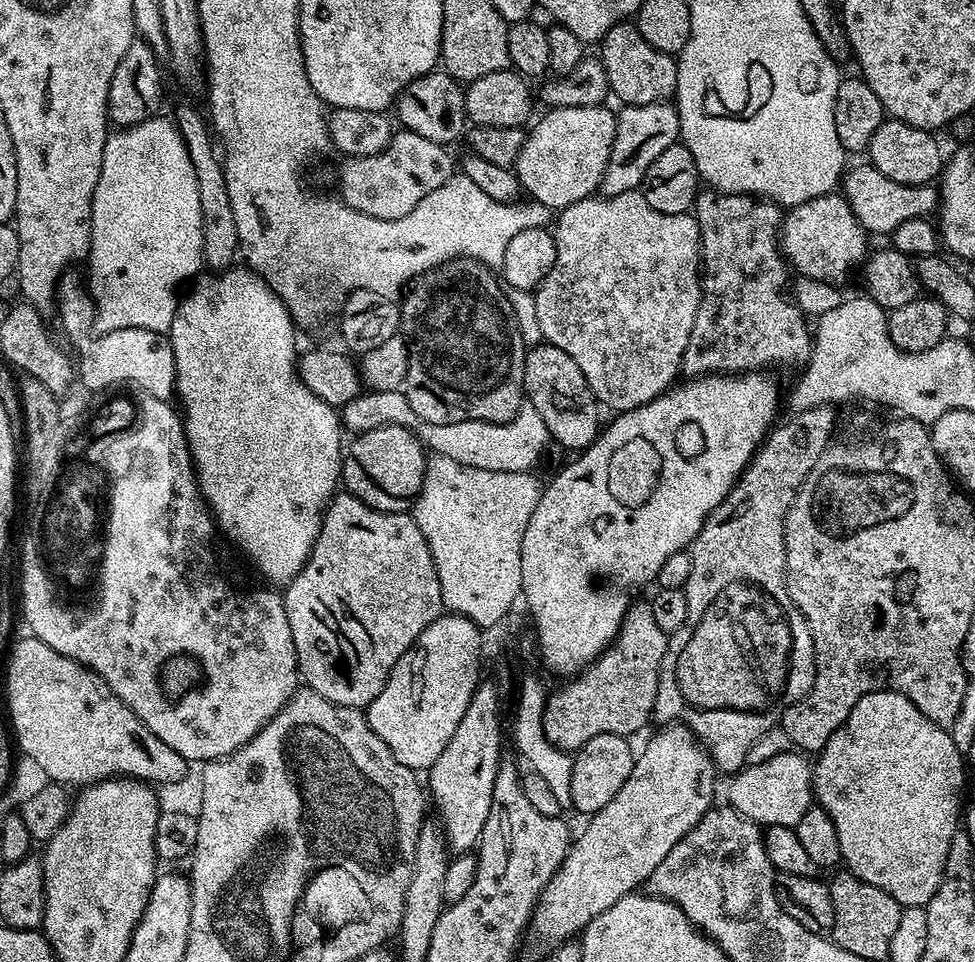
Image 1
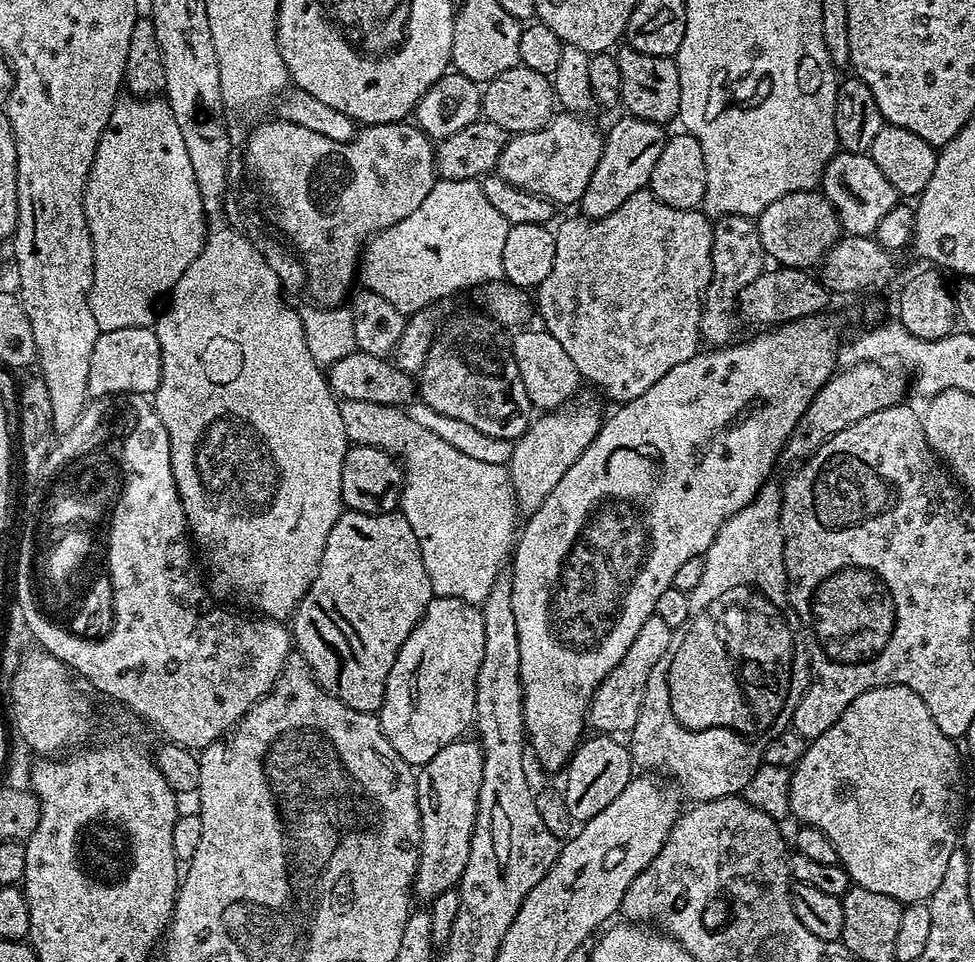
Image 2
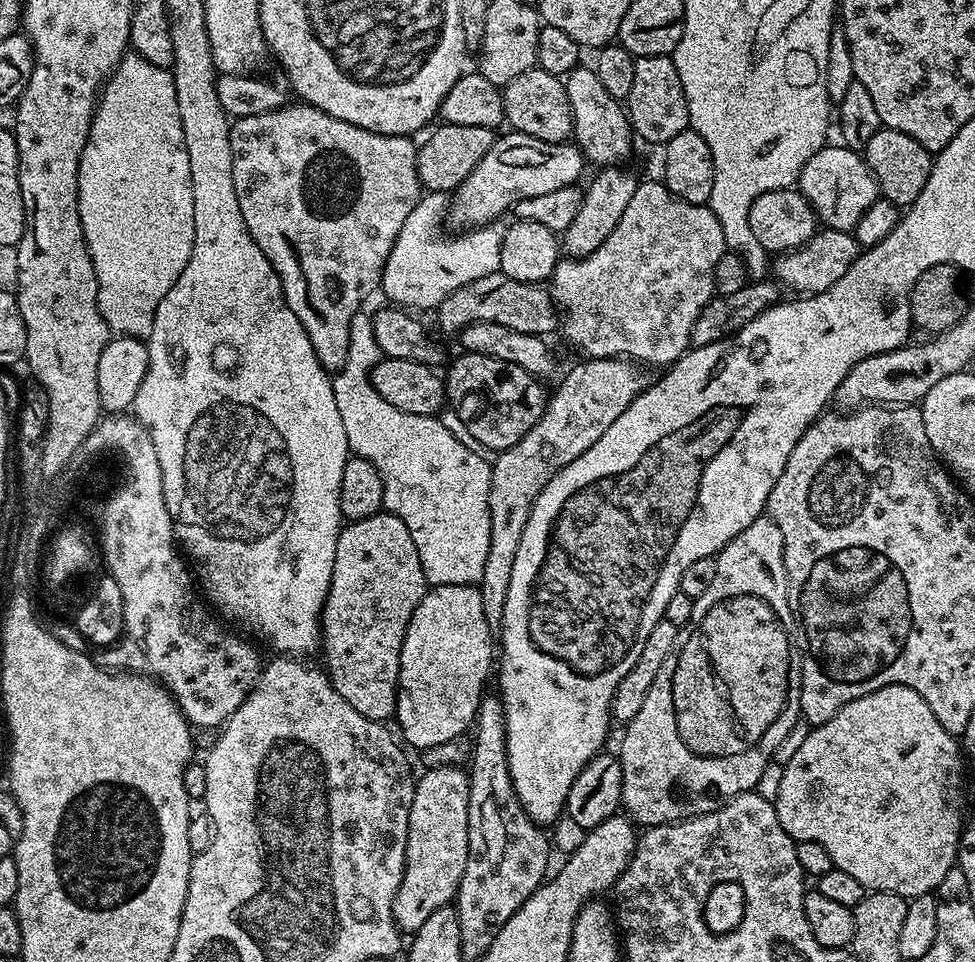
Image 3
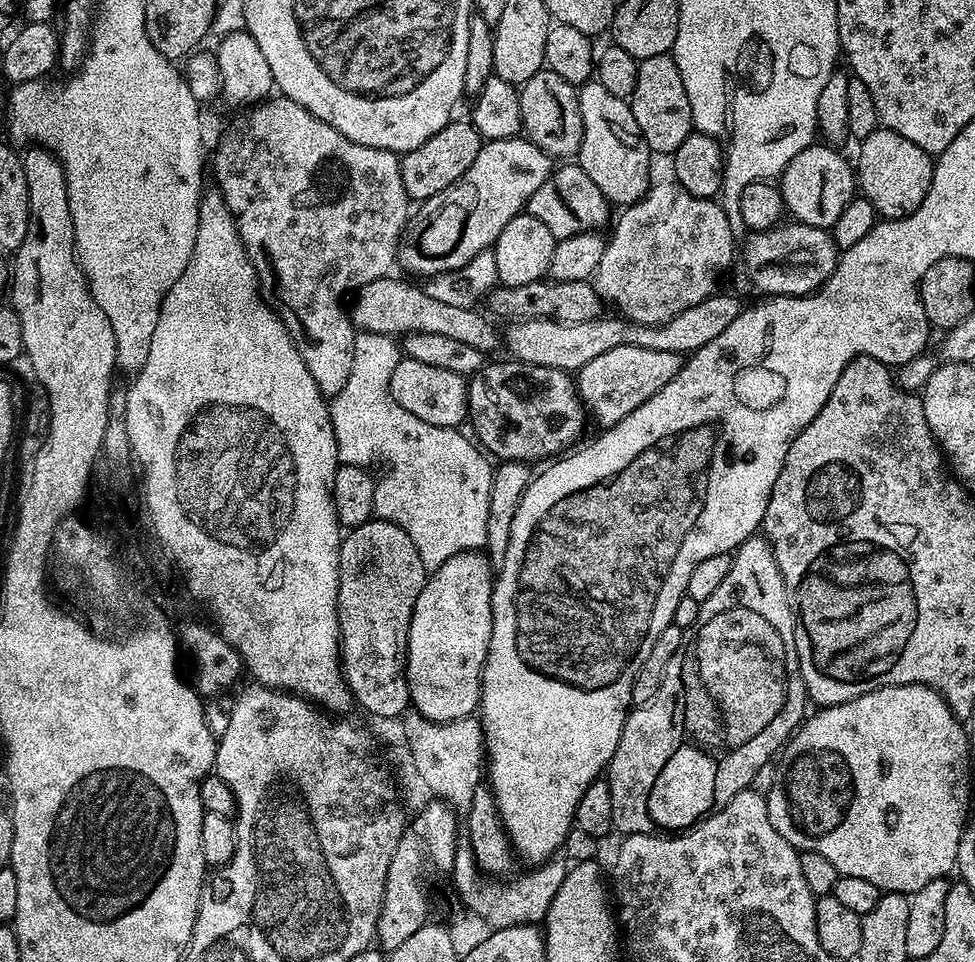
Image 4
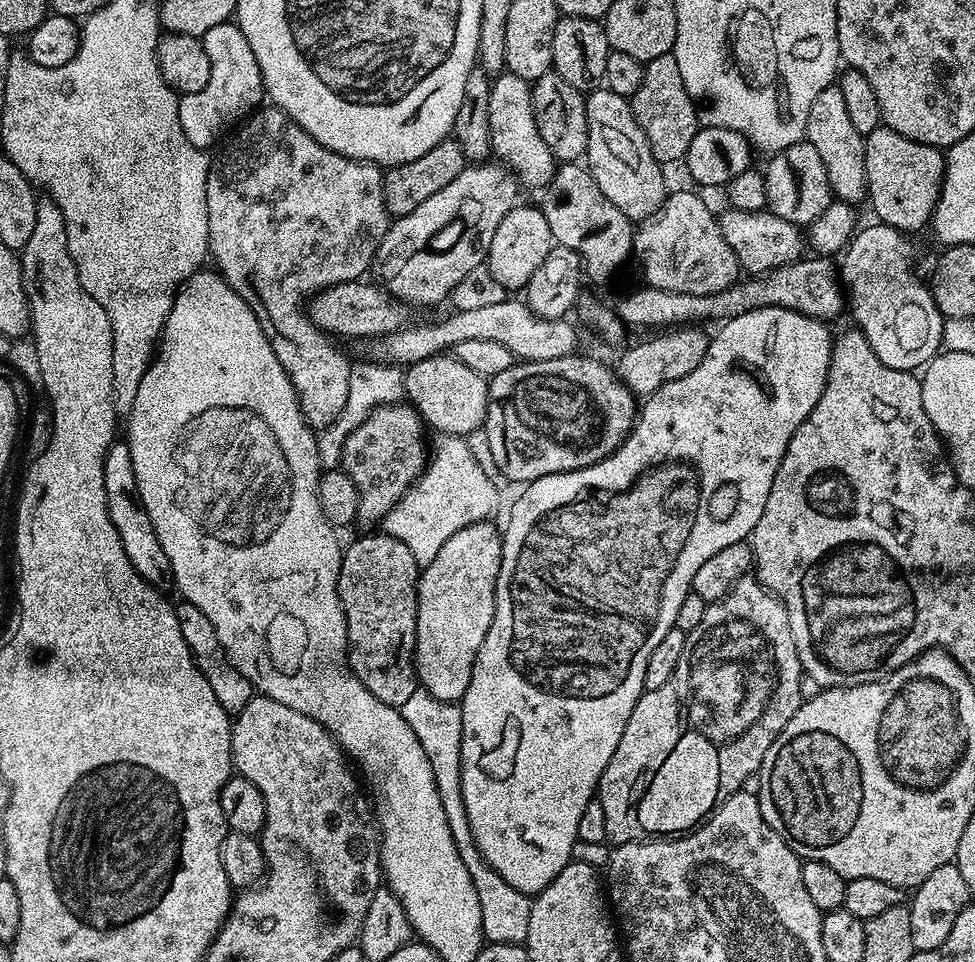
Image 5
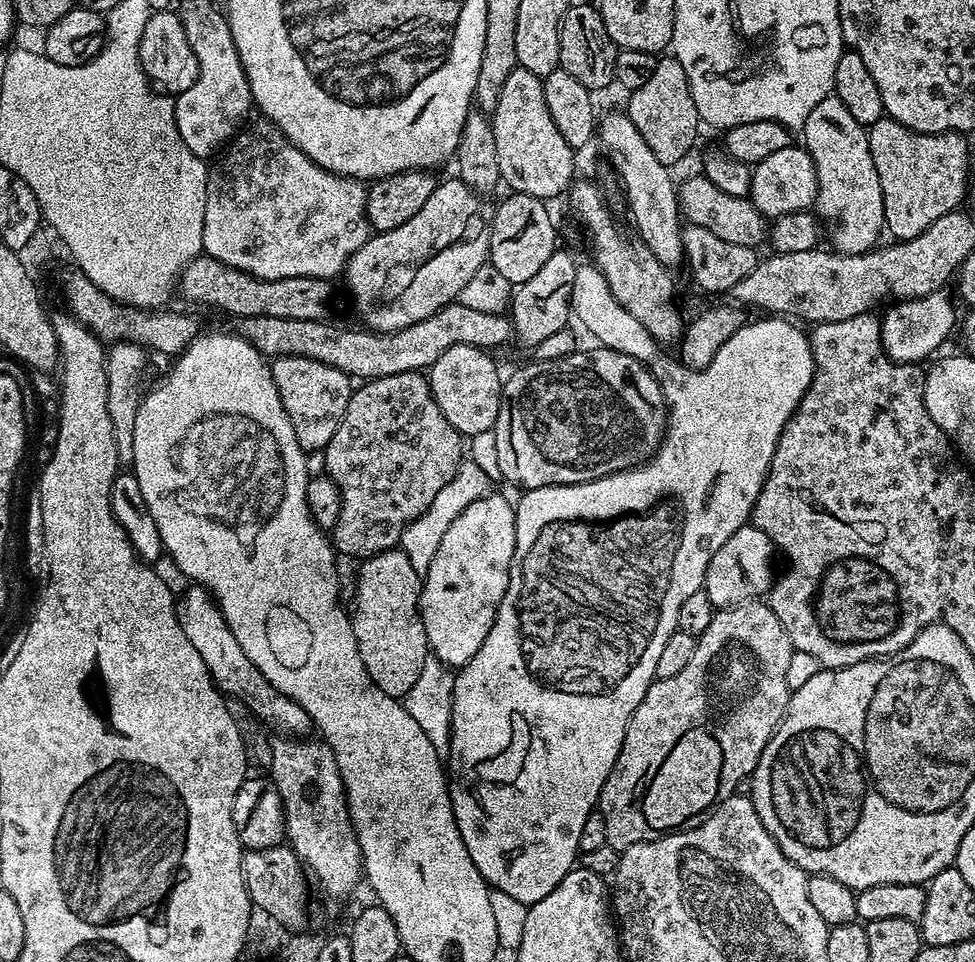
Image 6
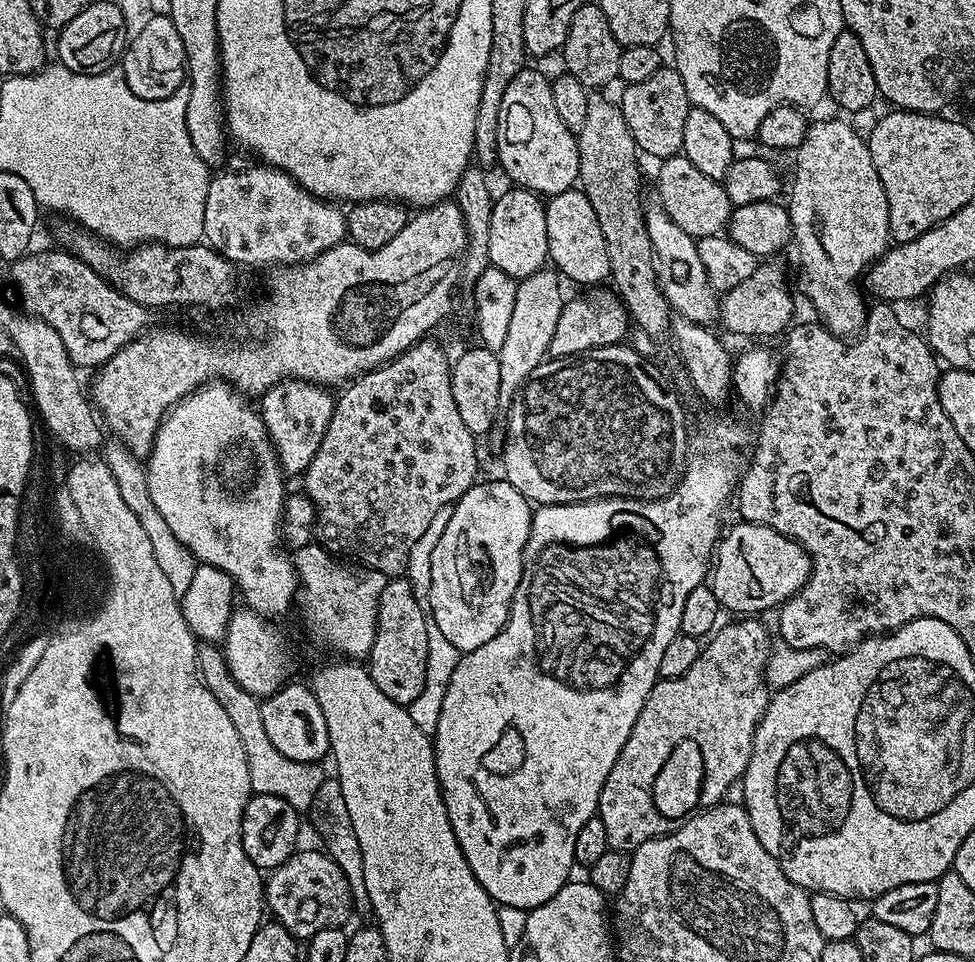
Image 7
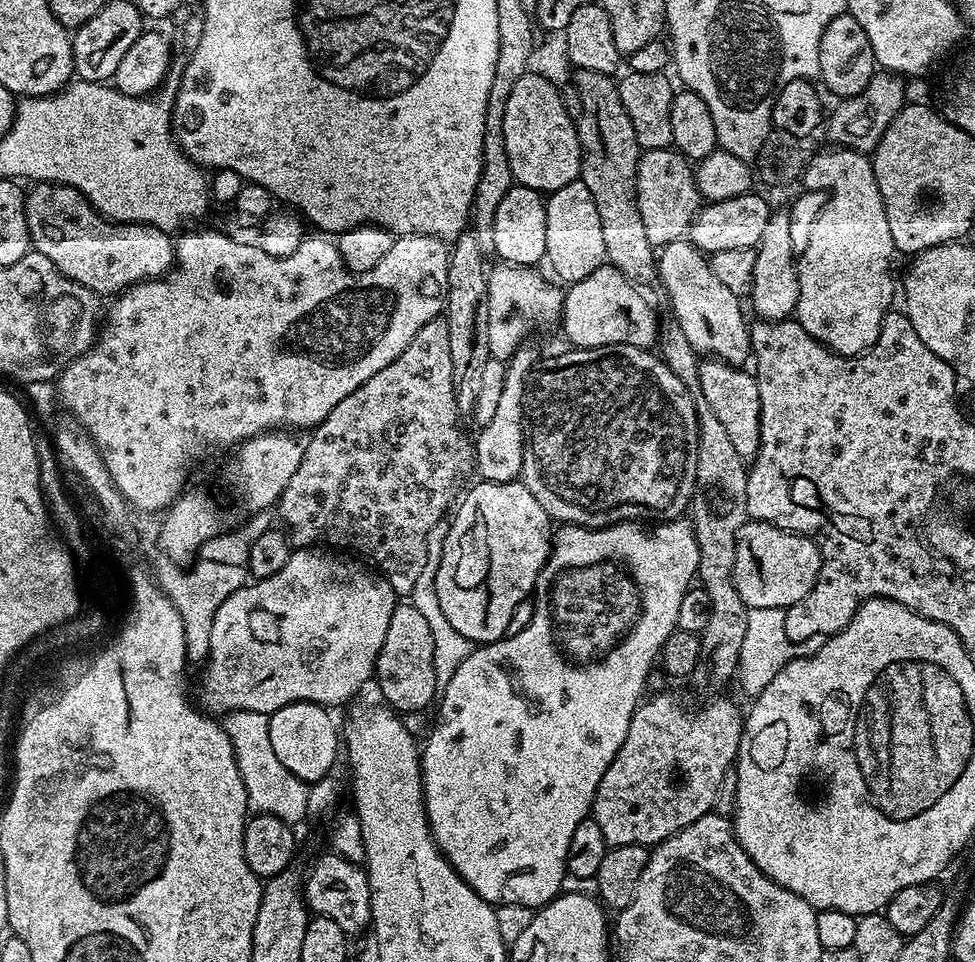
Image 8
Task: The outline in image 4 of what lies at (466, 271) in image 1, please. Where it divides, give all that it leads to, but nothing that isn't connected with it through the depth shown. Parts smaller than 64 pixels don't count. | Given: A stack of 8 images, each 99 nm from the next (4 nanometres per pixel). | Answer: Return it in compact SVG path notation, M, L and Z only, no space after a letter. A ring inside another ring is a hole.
M485 363L484 367L468 380L468 420L476 432L479 447L487 450L500 462L533 462L532 460L544 459L547 461L567 453L577 443L575 440L583 434L584 420L586 421L586 409L580 401L580 393L576 390L573 377L550 366L511 363Z

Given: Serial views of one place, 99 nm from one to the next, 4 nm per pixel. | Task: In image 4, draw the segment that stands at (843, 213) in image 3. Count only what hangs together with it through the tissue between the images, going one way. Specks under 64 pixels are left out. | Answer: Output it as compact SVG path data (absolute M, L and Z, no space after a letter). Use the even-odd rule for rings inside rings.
M813 142L806 146L806 150L802 150L802 154L796 154L790 160L786 170L778 177L778 187L787 215L793 221L830 230L838 222L838 218L842 218L848 203L854 199L858 185L850 160L820 143Z

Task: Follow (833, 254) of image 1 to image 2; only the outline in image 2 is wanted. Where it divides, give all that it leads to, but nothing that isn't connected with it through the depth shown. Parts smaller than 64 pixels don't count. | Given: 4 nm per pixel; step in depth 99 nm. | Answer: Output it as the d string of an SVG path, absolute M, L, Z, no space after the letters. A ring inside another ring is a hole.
M819 190L786 194L778 198L778 202L770 202L770 206L766 206L766 210L755 217L755 221L765 257L786 268L808 270L819 265L842 235L834 206L830 206L824 193Z

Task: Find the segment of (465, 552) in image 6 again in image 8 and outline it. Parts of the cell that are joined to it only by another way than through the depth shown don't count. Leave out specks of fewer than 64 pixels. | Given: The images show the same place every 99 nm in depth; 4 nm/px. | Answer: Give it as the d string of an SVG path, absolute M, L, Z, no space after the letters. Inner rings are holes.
M480 480L462 500L463 496L455 505L456 517L448 524L448 533L442 546L442 558L436 575L438 606L442 606L442 614L446 614L450 626L454 626L454 630L458 630L462 638L471 640L476 646L492 644L495 640L504 639L513 627L512 615L515 614L516 607L523 602L527 592L529 595L535 589L536 579L552 551L554 524L546 510L538 506L538 498L530 494L526 485L515 480Z

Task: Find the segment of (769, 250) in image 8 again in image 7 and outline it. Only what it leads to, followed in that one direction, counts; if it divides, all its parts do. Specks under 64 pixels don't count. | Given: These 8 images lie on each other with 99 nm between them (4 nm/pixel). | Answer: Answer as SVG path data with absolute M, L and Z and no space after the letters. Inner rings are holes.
M768 258L757 263L754 274L750 278L745 278L739 286L734 286L734 290L723 293L720 302L719 323L724 324L728 332L733 332L736 336L776 336L787 333L792 320L792 292L788 289L788 276L784 273L782 265L776 258Z

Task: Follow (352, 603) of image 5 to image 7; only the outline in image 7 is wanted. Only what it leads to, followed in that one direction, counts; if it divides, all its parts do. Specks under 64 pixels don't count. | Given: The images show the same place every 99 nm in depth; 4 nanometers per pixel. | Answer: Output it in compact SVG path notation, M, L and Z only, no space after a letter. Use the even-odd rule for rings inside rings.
M392 578L382 590L382 598L378 598L378 622L376 637L372 649L366 657L368 675L372 677L374 686L386 694L386 698L394 698L394 702L409 705L422 694L422 686L426 682L426 626L430 623L426 615L425 605L414 598L414 590L406 578Z

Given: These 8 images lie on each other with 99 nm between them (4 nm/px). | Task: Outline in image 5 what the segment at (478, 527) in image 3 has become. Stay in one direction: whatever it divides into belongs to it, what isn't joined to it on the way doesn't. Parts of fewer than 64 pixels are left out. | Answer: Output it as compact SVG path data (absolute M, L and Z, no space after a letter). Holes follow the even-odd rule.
M363 358L356 360L350 370L350 391L346 393L346 406L342 406L342 414L338 414L336 421L329 428L323 429L317 435L318 458L321 469L337 467L340 464L340 455L344 440L372 411L382 404L397 403L404 396L405 369L395 364L386 364L379 360ZM443 434L431 441L428 463L424 473L406 490L395 506L384 515L383 535L398 538L414 554L414 562L421 568L434 562L438 550L458 530L468 524L487 521L488 516L500 504L500 492L478 457L472 453L469 441L462 436Z

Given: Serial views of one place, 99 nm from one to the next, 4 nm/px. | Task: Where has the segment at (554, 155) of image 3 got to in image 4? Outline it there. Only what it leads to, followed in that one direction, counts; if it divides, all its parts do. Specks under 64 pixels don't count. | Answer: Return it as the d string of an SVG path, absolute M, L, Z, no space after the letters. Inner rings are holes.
M511 136L509 140L481 143L474 166L458 182L446 186L442 194L434 194L434 198L423 201L417 207L420 209L411 213L400 236L399 267L416 276L431 278L466 266L466 262L491 249L498 234L502 234L502 226L525 211L530 194L553 171L553 157L526 138Z

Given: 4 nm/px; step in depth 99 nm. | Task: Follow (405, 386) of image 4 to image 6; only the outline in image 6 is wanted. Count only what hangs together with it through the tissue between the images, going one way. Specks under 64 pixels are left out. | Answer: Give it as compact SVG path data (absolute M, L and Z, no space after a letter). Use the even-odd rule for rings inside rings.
M450 346L450 350L438 354L426 372L428 385L446 422L450 422L464 438L491 433L498 422L502 375L488 356L491 355L478 346Z

